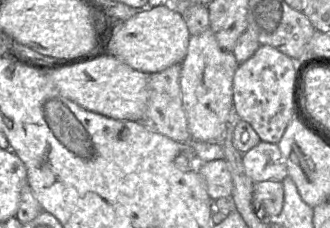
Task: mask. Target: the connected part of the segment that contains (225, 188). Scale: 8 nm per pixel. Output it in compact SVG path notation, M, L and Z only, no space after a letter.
M224 159L198 163L196 167L206 181L207 192L211 199L232 196L232 176Z

